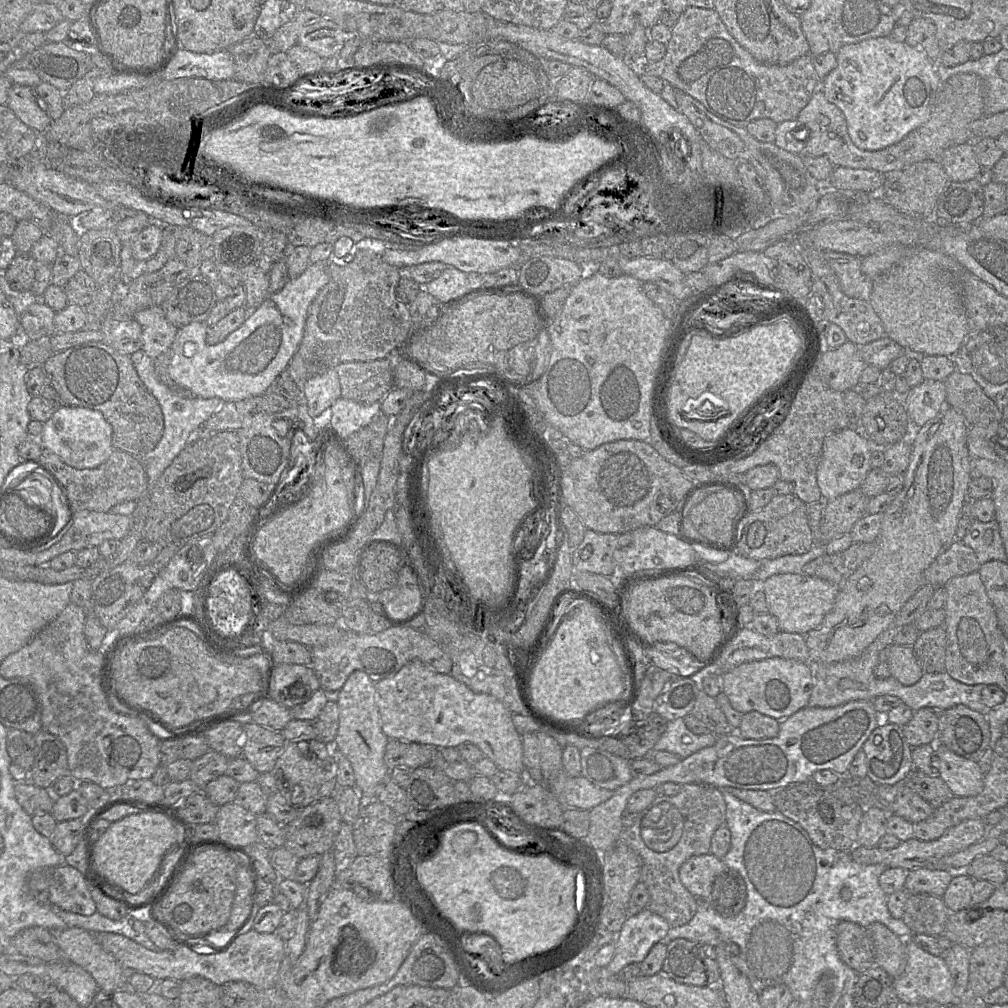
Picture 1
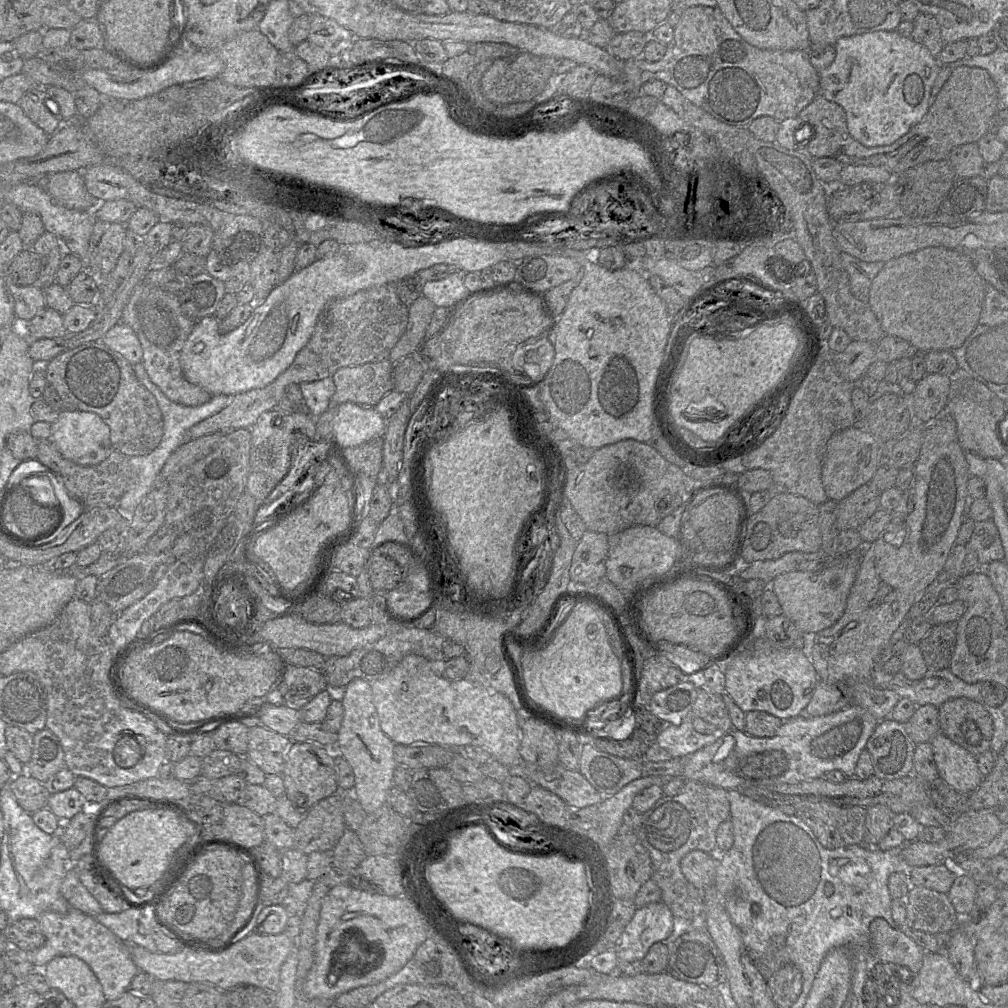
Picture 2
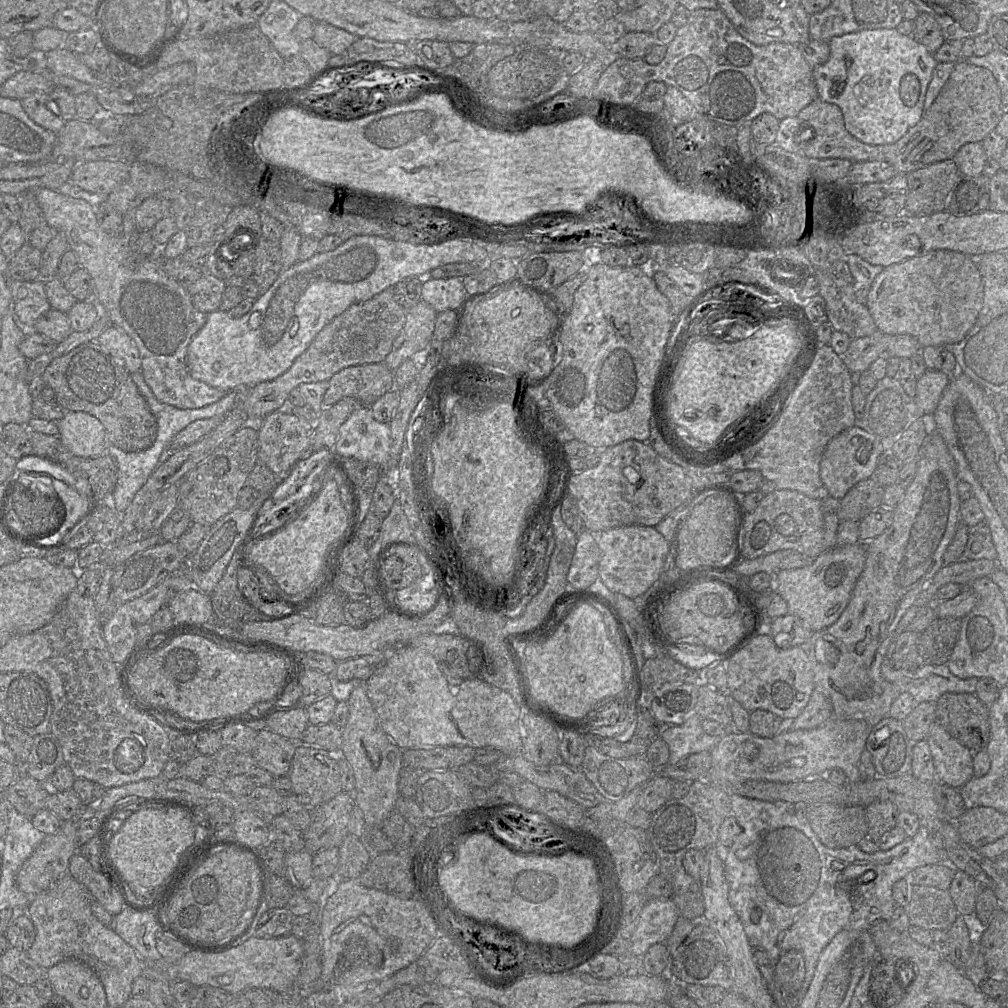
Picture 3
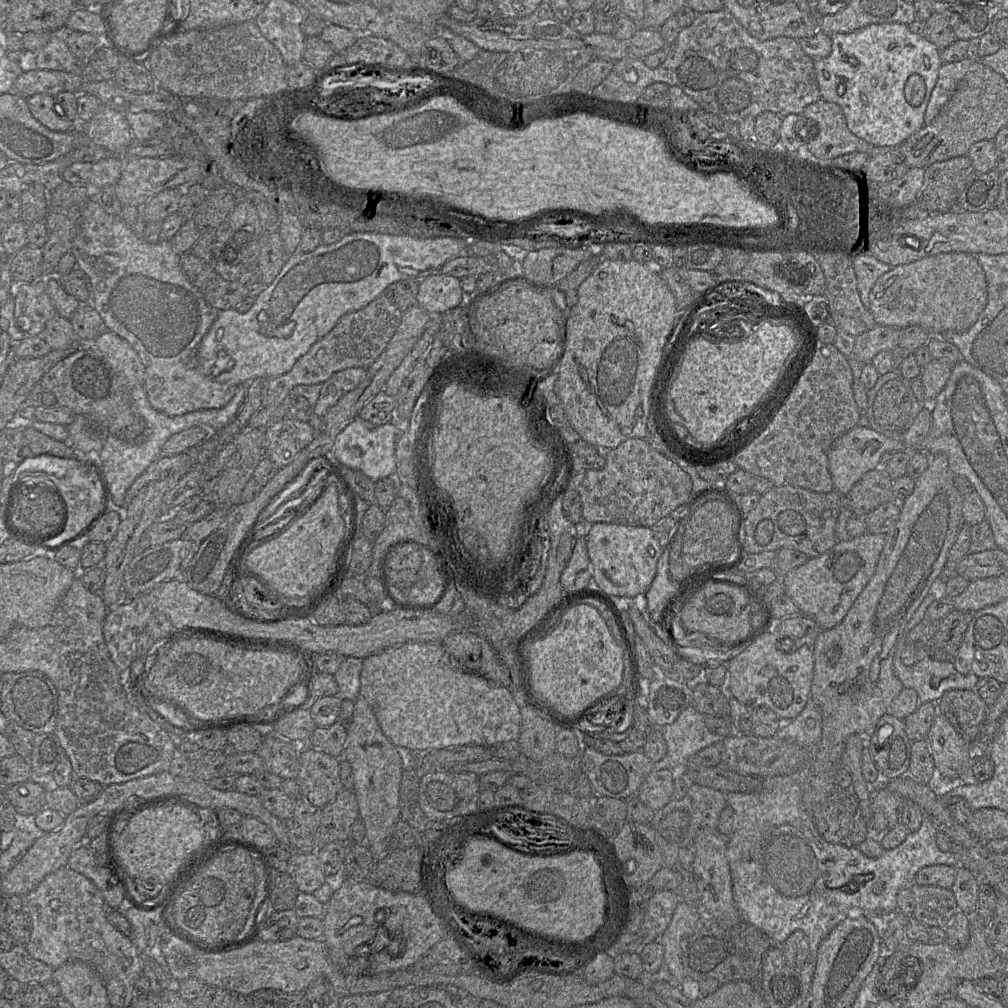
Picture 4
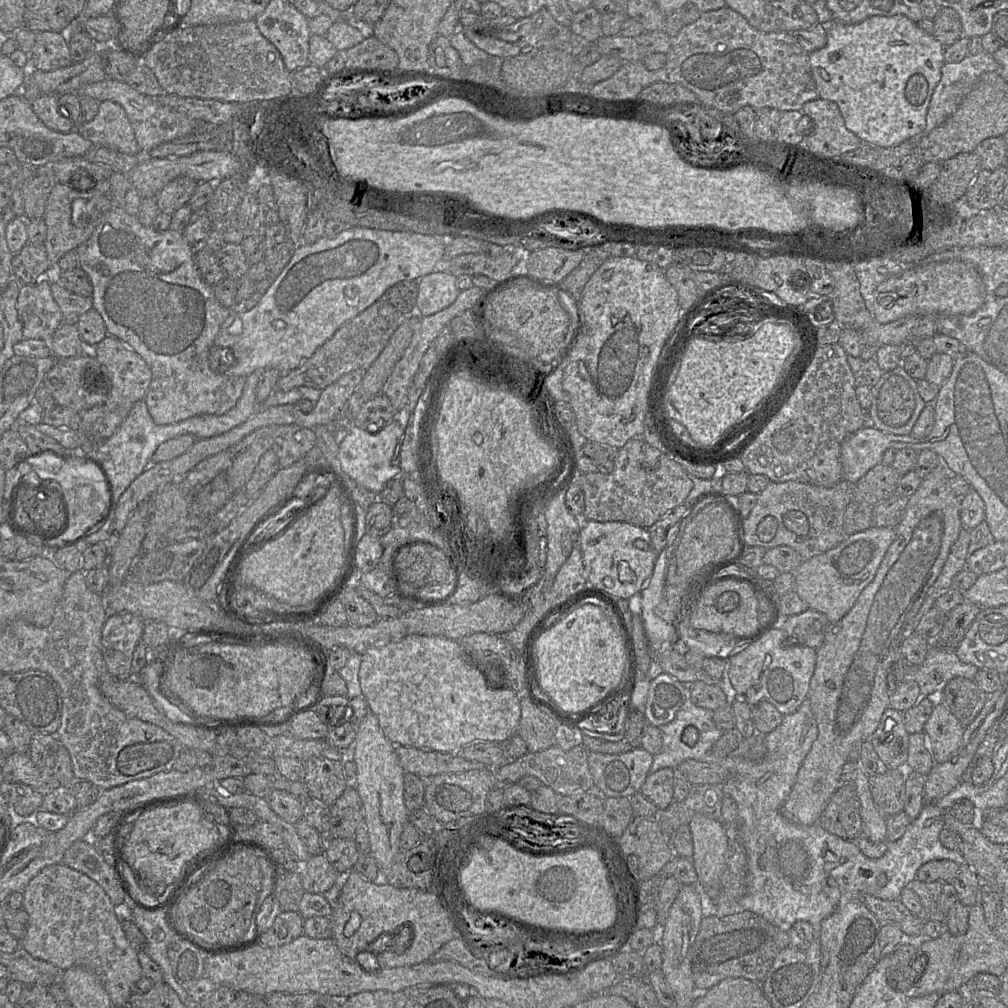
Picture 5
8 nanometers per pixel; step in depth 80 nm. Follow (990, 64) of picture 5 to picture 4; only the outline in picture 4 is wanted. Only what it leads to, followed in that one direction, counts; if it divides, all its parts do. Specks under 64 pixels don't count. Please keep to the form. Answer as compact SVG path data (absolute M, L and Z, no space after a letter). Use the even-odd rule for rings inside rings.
M965 56L958 62L942 63L939 68L937 82L931 92L925 110L924 125L931 123L938 115L955 91L960 80L976 61L978 61L978 59L969 59Z

